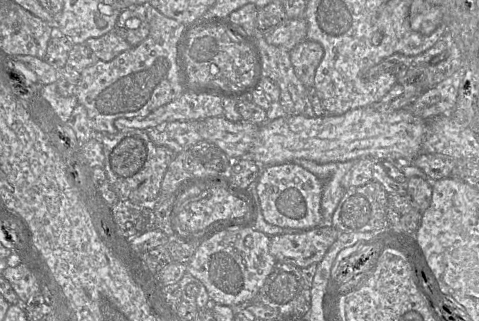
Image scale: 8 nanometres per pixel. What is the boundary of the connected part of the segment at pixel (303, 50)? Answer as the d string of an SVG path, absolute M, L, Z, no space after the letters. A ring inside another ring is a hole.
M308 39L290 50L290 60L294 71L306 88L314 86L315 72L323 55L324 50L321 44Z

